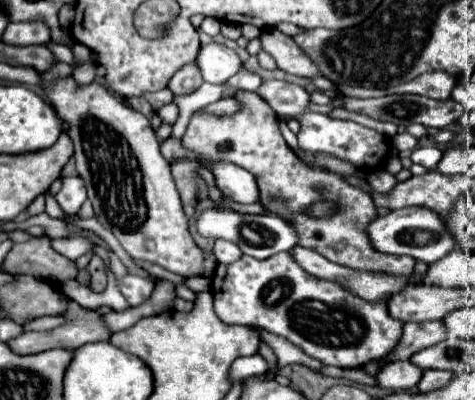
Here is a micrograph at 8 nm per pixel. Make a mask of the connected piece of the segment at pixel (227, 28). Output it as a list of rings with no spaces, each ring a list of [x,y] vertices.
[[[229,22],[221,23],[220,32],[226,38],[229,38],[234,41],[236,41],[242,35],[241,26],[234,23],[229,23]]]

